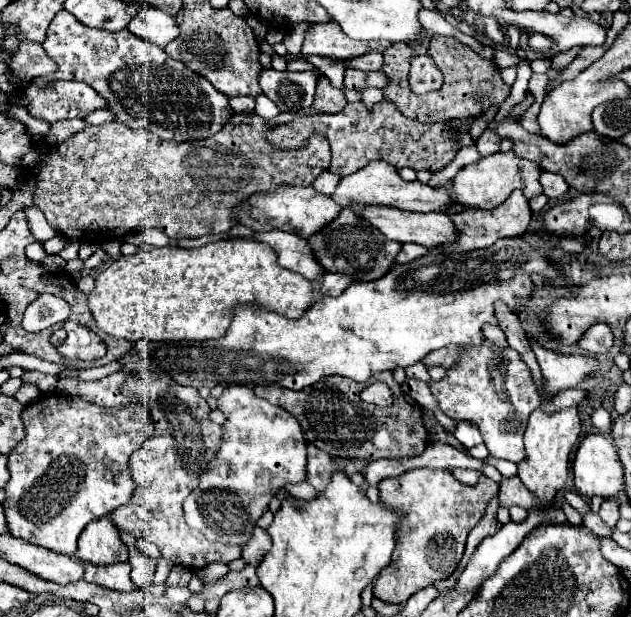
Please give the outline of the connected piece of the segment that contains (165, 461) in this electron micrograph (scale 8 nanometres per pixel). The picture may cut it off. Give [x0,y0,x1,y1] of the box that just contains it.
[112,371,242,571]

